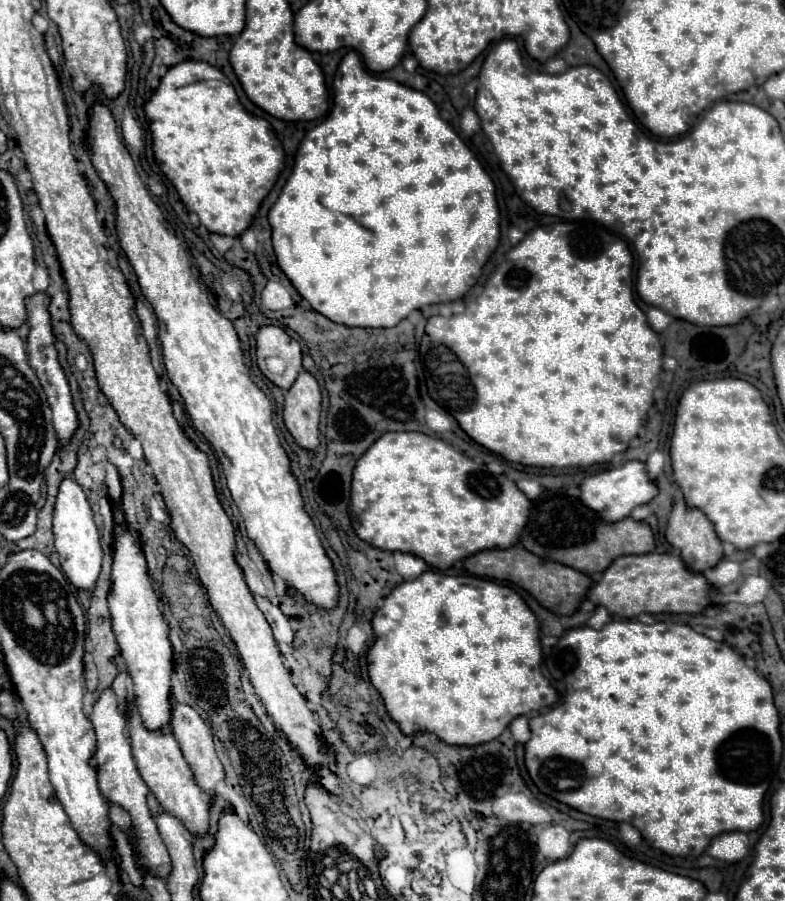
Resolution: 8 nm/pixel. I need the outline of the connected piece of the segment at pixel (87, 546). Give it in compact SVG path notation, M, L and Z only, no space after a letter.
M66 478L60 486L56 508L54 508L54 534L56 534L56 550L60 554L62 572L68 576L72 586L84 592L96 590L104 552L100 546L100 534L92 520L92 510L86 500L86 494L76 484L74 478Z

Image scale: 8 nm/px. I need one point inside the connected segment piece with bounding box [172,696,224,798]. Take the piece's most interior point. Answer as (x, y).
(193, 734)

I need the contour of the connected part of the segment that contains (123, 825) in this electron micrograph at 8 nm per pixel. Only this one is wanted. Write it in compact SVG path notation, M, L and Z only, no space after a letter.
M110 804L110 818L112 818L112 824L114 826L118 826L122 832L130 832L130 828L132 828L132 822L130 822L130 816L122 810L122 808L118 808L118 806L114 806L114 804Z

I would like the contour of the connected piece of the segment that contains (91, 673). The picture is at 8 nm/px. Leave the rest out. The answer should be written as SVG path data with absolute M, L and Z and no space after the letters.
M88 662L84 668L84 684L86 684L86 690L90 690L90 692L94 692L98 686L98 670L96 670L94 662Z

